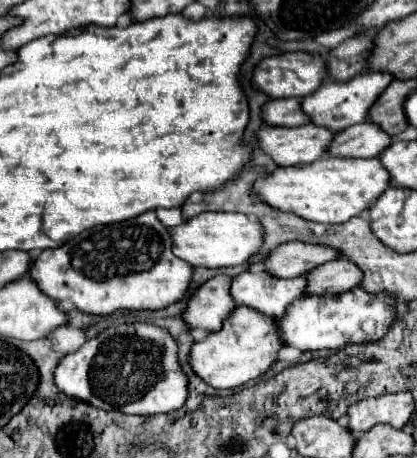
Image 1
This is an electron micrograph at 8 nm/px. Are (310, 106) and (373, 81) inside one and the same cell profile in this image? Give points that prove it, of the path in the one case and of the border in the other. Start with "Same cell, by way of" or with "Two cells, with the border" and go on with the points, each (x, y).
Same cell, by way of (310, 105), (334, 98)

